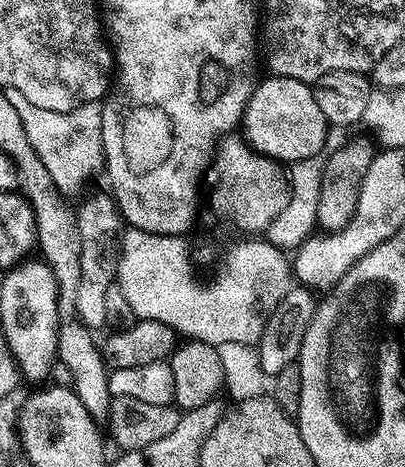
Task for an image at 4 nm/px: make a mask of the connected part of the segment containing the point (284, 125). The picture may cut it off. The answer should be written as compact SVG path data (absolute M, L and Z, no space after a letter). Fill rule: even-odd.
M271 75L265 78L257 84L246 103L242 136L249 148L281 163L320 157L325 152L324 140L328 137L330 126L318 107L313 86L298 79Z

